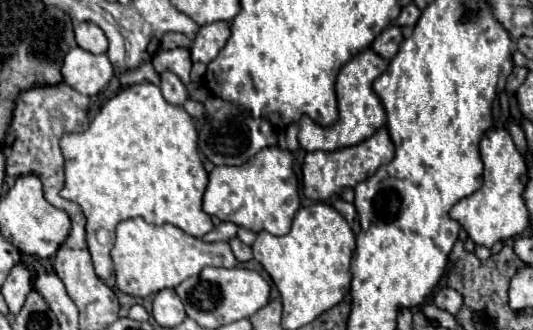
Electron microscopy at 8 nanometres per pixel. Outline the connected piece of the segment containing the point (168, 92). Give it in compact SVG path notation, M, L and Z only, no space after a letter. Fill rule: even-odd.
M164 71L160 77L162 77L160 89L162 89L164 99L172 105L182 105L188 99L188 91L186 91L184 83L180 81L180 77L176 77L174 73L168 73L168 71Z

